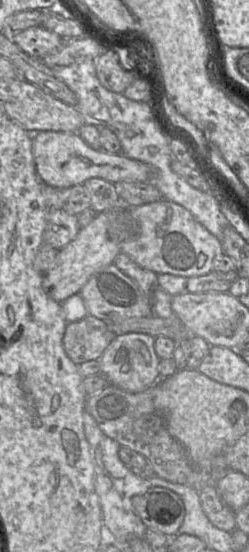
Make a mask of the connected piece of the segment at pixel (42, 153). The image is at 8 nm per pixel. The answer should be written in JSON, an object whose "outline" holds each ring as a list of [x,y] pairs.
{"outline":[[[27,131],[31,136],[32,152],[41,182],[55,187],[68,188],[83,184],[91,178],[101,178],[111,183],[122,181],[153,183],[154,169],[148,164],[128,158],[123,154],[109,154],[88,146],[79,134],[56,131]]]}

